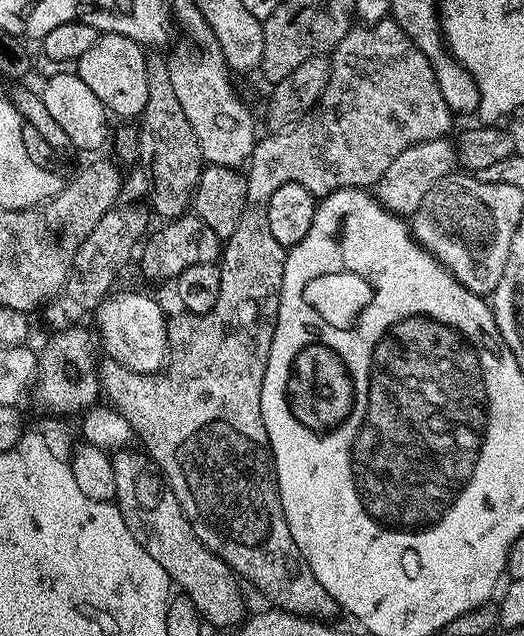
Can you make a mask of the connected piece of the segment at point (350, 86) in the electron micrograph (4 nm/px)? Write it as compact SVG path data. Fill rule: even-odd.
M392 16L372 24L354 25L353 29L349 30L343 36L343 40L339 40L339 44L331 51L327 88L323 88L321 99L316 106L309 113L303 115L300 120L293 122L285 129L266 133L266 138L265 135L258 137L257 144L253 148L253 155L249 157L247 163L247 173L245 174L247 192L243 204L243 216L239 216L239 225L235 227L235 232L224 243L221 251L219 259L221 267L219 300L215 300L215 308L211 308L211 312L206 314L180 312L181 314L175 315L174 318L172 315L168 319L171 357L160 372L156 374L131 372L127 368L123 368L123 364L112 360L102 361L97 371L97 382L101 385L100 397L112 409L117 410L119 416L123 416L123 420L127 420L130 431L136 437L137 434L141 437L150 454L148 454L148 457L155 463L156 469L163 475L167 485L172 488L173 494L179 500L179 504L187 516L187 520L193 525L193 531L198 540L206 548L212 550L214 554L218 554L233 569L233 573L237 575L238 579L244 580L246 583L249 581L259 593L266 594L273 601L270 603L276 609L286 610L289 614L300 614L313 620L333 620L333 617L339 614L339 607L336 600L327 592L327 588L323 588L323 584L319 584L319 580L315 580L315 572L311 572L311 568L305 563L299 548L293 542L283 512L281 497L277 491L277 475L273 469L273 450L269 447L267 428L263 424L263 412L261 411L263 376L267 372L267 360L271 356L271 340L275 336L275 328L277 327L277 313L279 312L279 300L283 288L283 268L285 267L285 255L287 253L286 247L281 246L279 240L275 240L275 236L271 236L271 228L267 225L267 204L271 204L271 196L279 188L283 188L283 184L303 184L303 188L307 188L307 192L311 192L314 196L333 194L337 190L360 190L376 187L378 180L383 176L383 172L387 172L387 168L391 168L395 156L407 152L407 148L411 148L420 142L430 142L436 138L446 137L450 133L448 130L452 128L453 121L455 121L455 115L449 109L447 100L443 100L443 92L439 92L439 84L435 80L435 72L431 68L427 56L423 56L421 49L405 35L403 28L399 28L399 24Z

